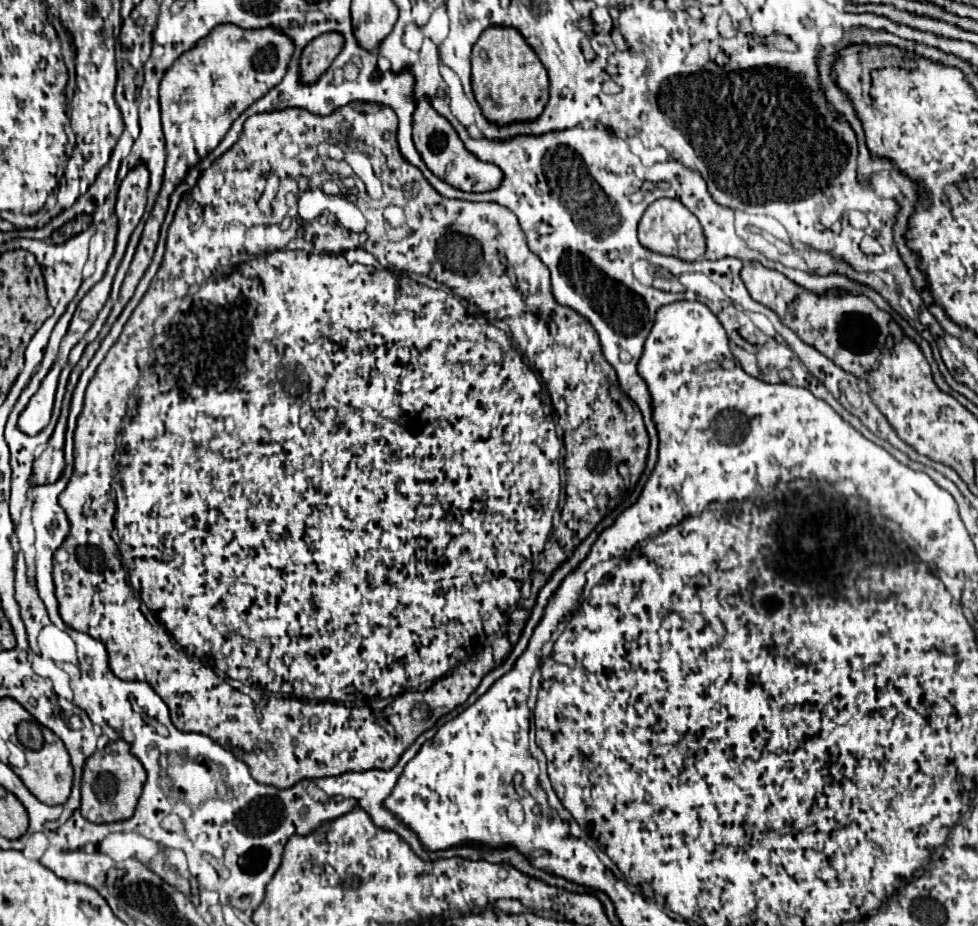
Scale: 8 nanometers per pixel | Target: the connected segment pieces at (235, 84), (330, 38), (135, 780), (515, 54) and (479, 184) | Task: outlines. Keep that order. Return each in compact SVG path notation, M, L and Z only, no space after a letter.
M222 24L218 28L214 28L214 32L210 32L210 36L206 36L206 40L200 40L190 52L182 54L174 66L164 74L162 82L160 82L160 108L162 108L162 128L164 128L164 136L166 136L166 172L164 172L164 184L162 184L162 190L158 194L158 200L156 200L156 206L146 222L146 228L144 228L144 234L142 234L142 240L136 248L136 254L134 254L134 260L130 264L130 270L126 274L126 280L122 284L122 290L120 290L120 298L118 302L114 304L106 324L102 326L98 338L94 342L90 342L82 354L82 360L90 360L100 342L104 340L104 336L108 334L110 326L114 324L114 320L120 316L120 312L124 310L124 306L128 304L128 300L132 298L140 278L144 276L146 268L150 266L152 262L152 256L154 256L154 250L156 250L156 244L158 244L158 232L160 232L160 226L164 222L164 216L166 216L166 210L168 210L168 200L172 196L172 192L176 190L176 186L188 176L188 171L192 170L202 158L206 158L220 142L222 138L226 136L226 132L230 130L232 122L248 108L252 106L258 98L262 98L268 90L272 90L286 74L286 68L288 68L288 62L290 62L290 56L294 52L294 44L290 38L286 38L284 34L276 32L274 28L262 28L262 30L242 30L234 24Z
M338 32L322 34L314 38L300 56L300 82L302 84L314 84L334 62L338 52L342 50L344 38L338 36Z
M124 740L108 744L86 760L82 776L82 816L94 824L120 822L134 816L136 802L142 794L146 772L142 764L130 754L130 746Z
M490 26L472 48L472 90L488 122L506 126L536 120L548 102L548 74L520 32Z
M426 98L420 100L416 104L416 110L414 110L414 144L416 144L418 154L426 162L426 166L432 170L432 174L438 176L440 180L448 182L450 186L458 188L458 190L464 190L464 192L488 192L488 190L498 188L500 182L502 182L500 168L472 156L464 148L462 140L458 138L458 134L450 126L450 122L444 116L440 116L430 106L430 102Z

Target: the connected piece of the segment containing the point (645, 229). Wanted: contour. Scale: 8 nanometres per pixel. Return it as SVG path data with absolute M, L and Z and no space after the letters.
M660 198L646 208L646 212L638 224L638 240L644 248L648 248L656 254L676 256L686 262L700 260L706 250L706 242L704 242L704 234L702 234L702 226L700 226L698 218L682 202L672 200L672 198Z

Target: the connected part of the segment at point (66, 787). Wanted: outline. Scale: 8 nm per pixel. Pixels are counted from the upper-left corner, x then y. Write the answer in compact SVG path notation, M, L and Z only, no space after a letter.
M41 727L44 738L44 748L38 752L26 750L26 766L24 768L14 768L14 772L20 776L20 780L24 782L24 786L44 804L48 806L58 806L64 804L70 796L70 788L72 788L72 764L70 764L70 756L62 744L62 740L50 732L50 729Z

